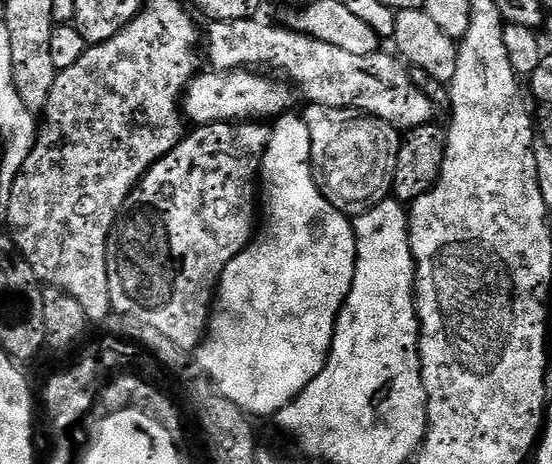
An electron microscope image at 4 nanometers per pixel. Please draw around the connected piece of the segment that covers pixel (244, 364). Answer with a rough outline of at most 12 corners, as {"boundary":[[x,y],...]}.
{"boundary":[[301,115],[197,367],[254,418],[324,370],[358,257]]}

